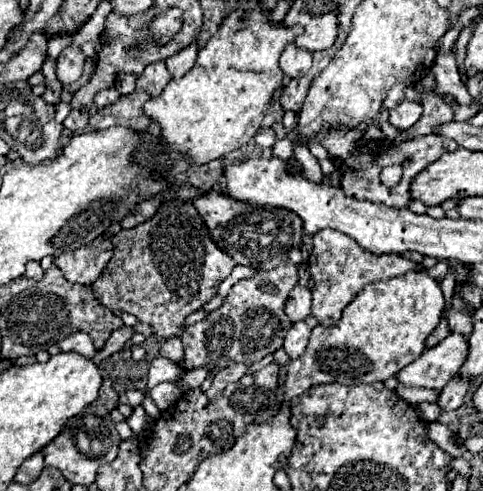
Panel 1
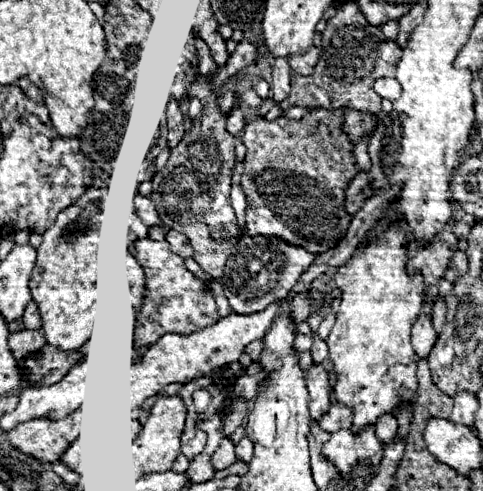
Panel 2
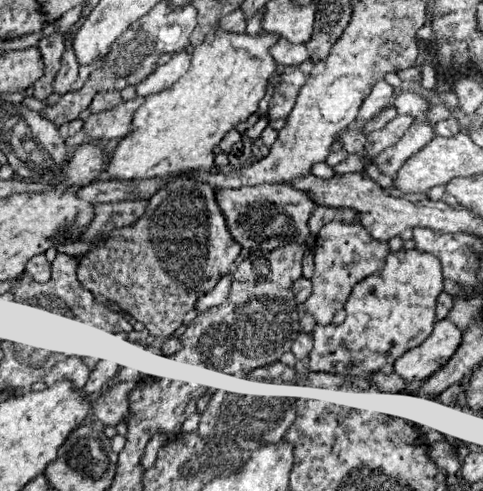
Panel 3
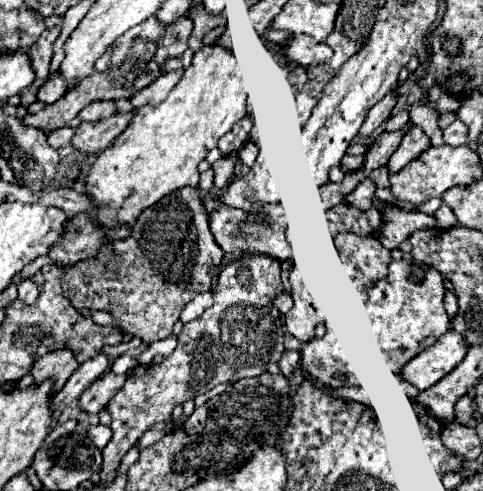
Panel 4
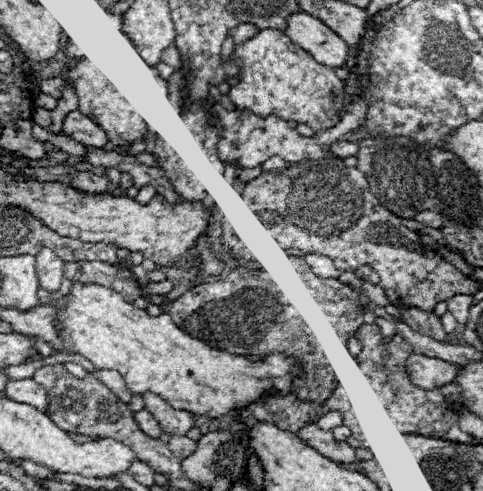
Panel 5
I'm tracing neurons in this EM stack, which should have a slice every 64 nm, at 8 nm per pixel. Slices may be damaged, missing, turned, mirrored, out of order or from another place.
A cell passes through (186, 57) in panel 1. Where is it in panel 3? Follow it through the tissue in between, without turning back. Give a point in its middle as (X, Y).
(166, 75)

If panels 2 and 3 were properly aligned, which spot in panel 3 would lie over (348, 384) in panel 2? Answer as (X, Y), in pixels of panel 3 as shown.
(261, 73)

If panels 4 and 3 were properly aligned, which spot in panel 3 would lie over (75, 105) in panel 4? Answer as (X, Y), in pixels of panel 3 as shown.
(86, 99)

